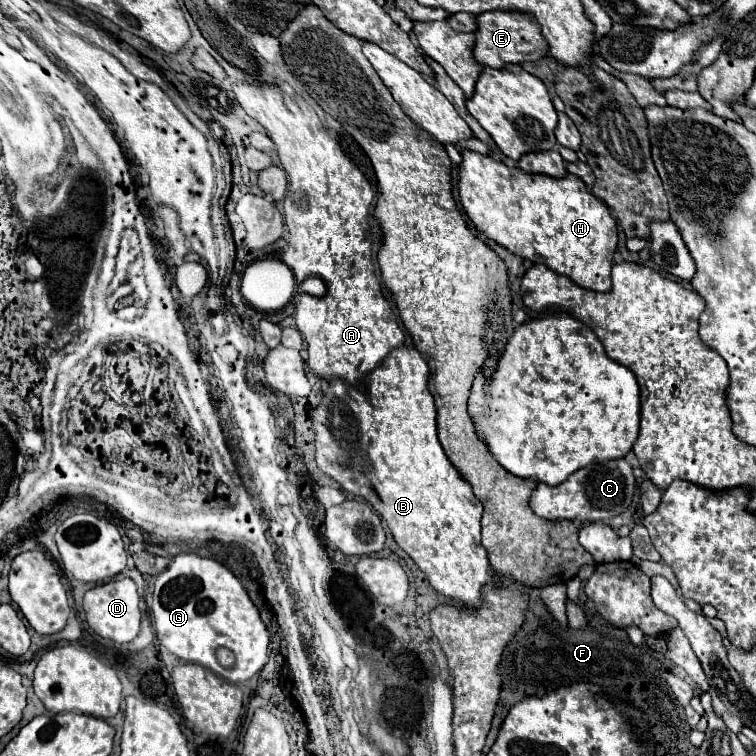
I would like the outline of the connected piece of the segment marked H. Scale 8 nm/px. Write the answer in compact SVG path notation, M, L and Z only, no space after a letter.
M461 151L463 163L459 165L459 199L463 211L471 223L483 231L489 239L507 247L511 253L529 259L533 263L545 263L559 275L567 275L573 283L591 291L611 289L611 265L613 253L617 249L617 225L611 217L607 205L591 195L579 177L565 175L561 179L525 173L517 167L507 167L495 161L491 155L481 155L475 151Z

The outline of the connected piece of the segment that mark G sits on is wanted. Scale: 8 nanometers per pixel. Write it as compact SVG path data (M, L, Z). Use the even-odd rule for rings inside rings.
M177 555L155 579L151 619L159 643L173 655L187 663L199 663L231 683L249 681L269 661L269 633L257 607L241 581L225 565L213 559ZM217 647L227 647L235 653L237 663L233 669L223 669L217 663Z

